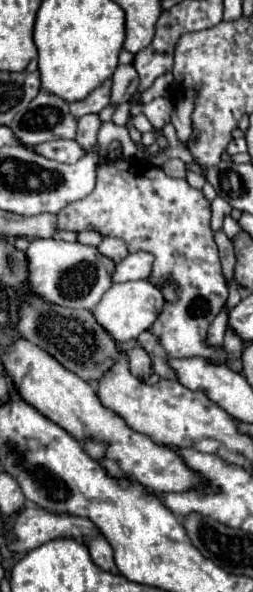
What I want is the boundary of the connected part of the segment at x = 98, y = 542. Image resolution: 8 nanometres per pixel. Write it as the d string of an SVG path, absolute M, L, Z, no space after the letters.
M103 537L89 539L89 541L87 541L87 547L89 547L91 559L95 561L95 565L99 565L103 571L117 573L115 561L113 561L113 549L111 549L111 545L109 545Z

